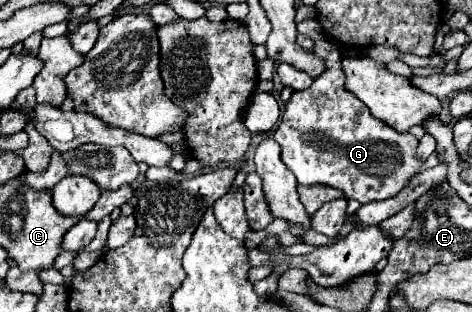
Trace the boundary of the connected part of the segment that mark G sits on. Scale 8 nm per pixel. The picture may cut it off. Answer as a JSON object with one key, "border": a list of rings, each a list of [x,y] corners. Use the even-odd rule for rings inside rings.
{"border":[[[300,21],[298,33],[316,41],[314,53],[324,61],[326,71],[308,89],[294,91],[284,105],[274,131],[274,139],[282,147],[284,165],[296,175],[300,185],[328,185],[362,205],[394,197],[422,167],[422,161],[416,157],[418,139],[410,133],[396,133],[384,121],[372,117],[370,109],[344,87],[346,77],[340,51],[324,37],[318,21]]]}

